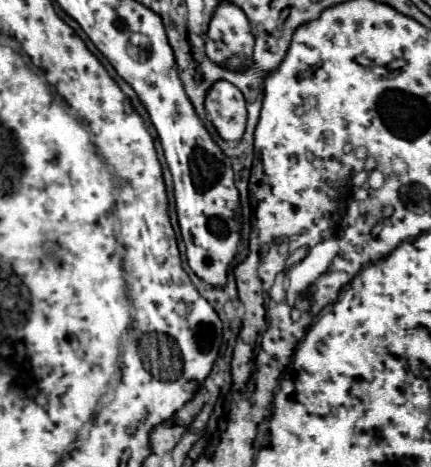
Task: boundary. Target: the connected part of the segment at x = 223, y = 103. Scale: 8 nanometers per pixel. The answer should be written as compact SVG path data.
M225 80L211 86L205 98L205 110L223 140L241 140L247 122L247 102L243 94Z

